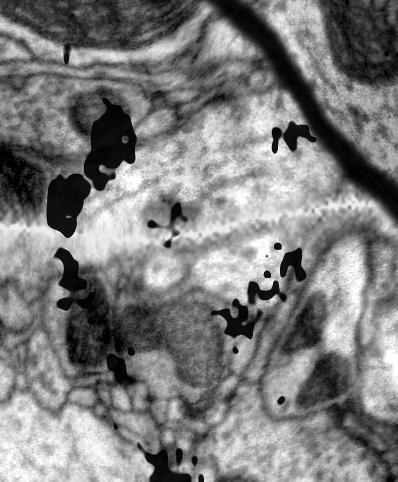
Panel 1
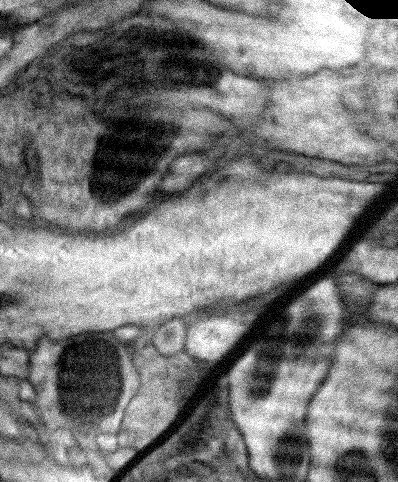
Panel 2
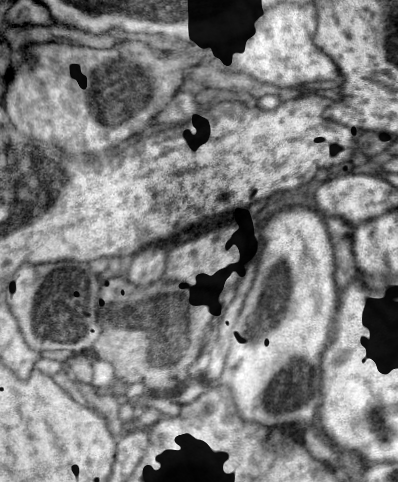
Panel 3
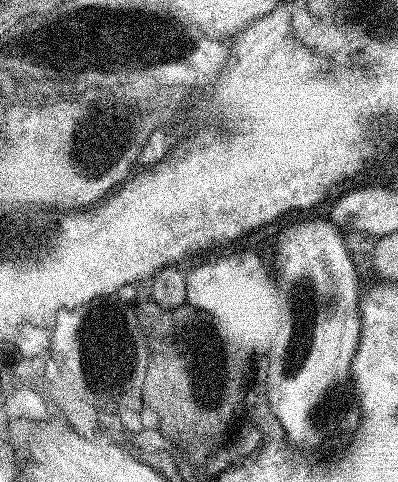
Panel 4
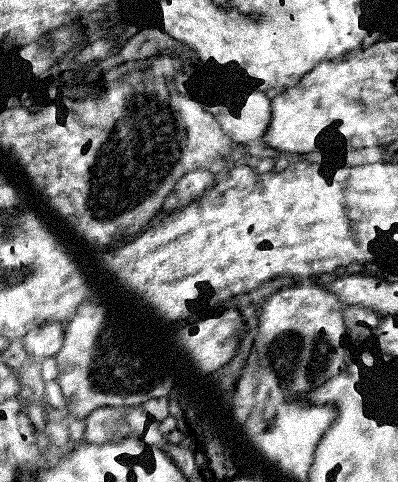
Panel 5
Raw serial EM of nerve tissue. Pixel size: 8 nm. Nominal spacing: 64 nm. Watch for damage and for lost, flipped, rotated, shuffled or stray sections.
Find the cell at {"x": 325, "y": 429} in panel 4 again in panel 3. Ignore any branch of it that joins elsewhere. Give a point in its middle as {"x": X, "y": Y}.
{"x": 274, "y": 363}

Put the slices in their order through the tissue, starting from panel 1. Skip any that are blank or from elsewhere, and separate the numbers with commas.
1, 3, 4, 2, 5

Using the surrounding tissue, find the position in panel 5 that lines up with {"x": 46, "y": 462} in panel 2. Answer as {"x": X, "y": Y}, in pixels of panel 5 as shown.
{"x": 71, "y": 443}

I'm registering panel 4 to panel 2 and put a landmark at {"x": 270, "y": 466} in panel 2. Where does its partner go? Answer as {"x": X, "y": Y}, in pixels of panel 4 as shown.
{"x": 311, "y": 435}

